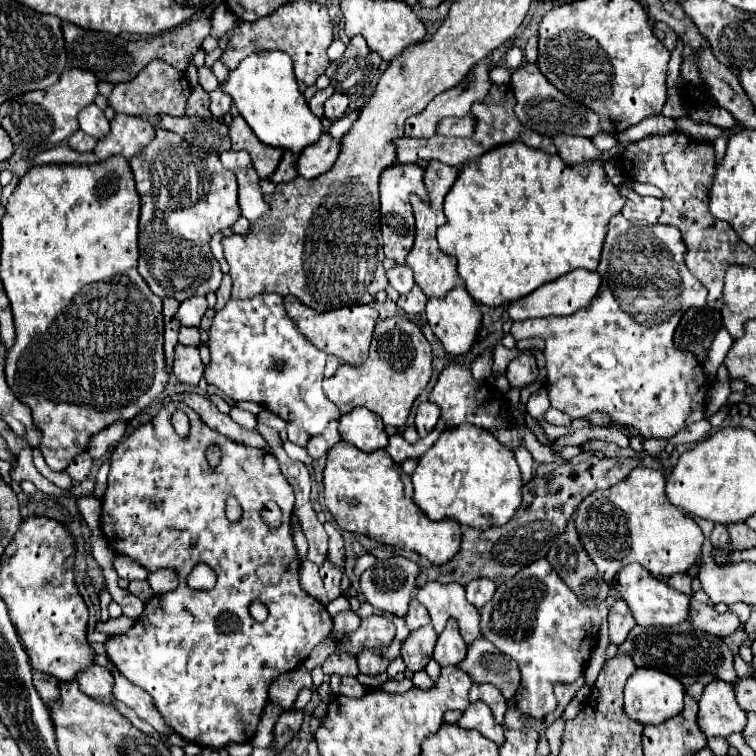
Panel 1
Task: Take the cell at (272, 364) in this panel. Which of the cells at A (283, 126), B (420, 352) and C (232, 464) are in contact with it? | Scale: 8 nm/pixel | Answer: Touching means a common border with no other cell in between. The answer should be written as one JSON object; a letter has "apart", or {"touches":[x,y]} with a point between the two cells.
{"A":"apart","B":{"touches":[327,396]},"C":"apart"}

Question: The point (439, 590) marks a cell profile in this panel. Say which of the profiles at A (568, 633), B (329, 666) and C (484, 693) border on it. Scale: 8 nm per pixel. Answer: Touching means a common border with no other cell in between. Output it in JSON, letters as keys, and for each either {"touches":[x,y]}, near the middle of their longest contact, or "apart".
{"A":{"touches":[479,622]},"B":"apart","C":"apart"}

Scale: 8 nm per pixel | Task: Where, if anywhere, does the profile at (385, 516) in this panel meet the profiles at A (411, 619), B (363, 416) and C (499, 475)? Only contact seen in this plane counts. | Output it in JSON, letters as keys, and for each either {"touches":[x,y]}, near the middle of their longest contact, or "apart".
{"A":"apart","B":{"touches":[362,449]},"C":{"touches":[423,510]}}

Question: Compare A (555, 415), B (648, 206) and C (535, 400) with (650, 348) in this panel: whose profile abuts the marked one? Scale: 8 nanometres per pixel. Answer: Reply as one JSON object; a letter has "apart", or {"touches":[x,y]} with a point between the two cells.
{"A":{"touches":[563,411]},"B":{"touches":[637,219]},"C":{"touches":[548,395]}}

